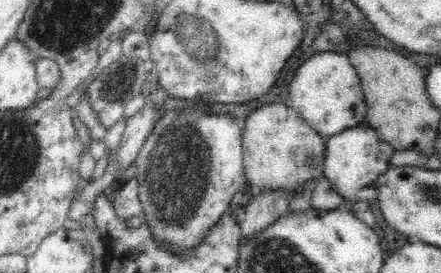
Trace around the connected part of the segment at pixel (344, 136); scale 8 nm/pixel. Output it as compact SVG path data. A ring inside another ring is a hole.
M365 123L356 127L348 127L336 135L325 139L325 159L322 173L330 183L348 201L356 199L356 193L364 187L369 187L390 167L390 159L395 153L394 148L380 139L378 132Z

